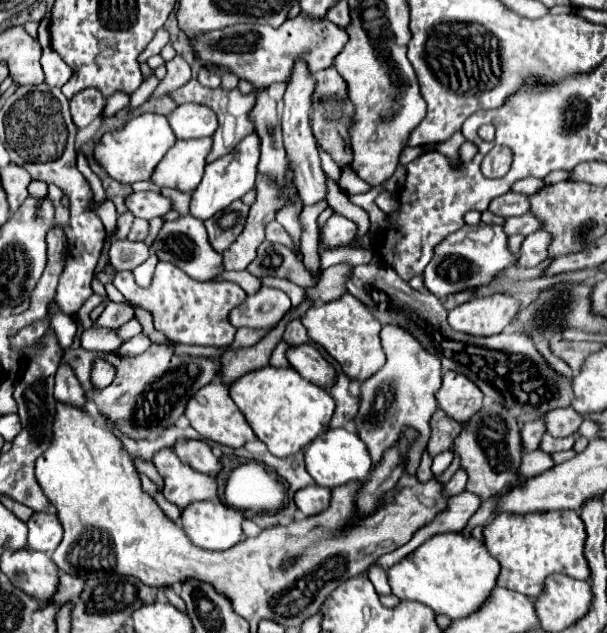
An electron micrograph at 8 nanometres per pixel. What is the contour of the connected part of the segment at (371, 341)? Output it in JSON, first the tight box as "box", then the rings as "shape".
{"box":[302,294,384,380],"shape":[[[352,294],[340,296],[340,300],[326,302],[322,306],[312,306],[304,316],[302,324],[308,330],[308,336],[326,348],[326,352],[340,362],[342,370],[352,378],[352,380],[366,380],[370,378],[378,368],[384,366],[384,352],[380,344],[380,322],[364,308],[360,300],[356,300]]]}

